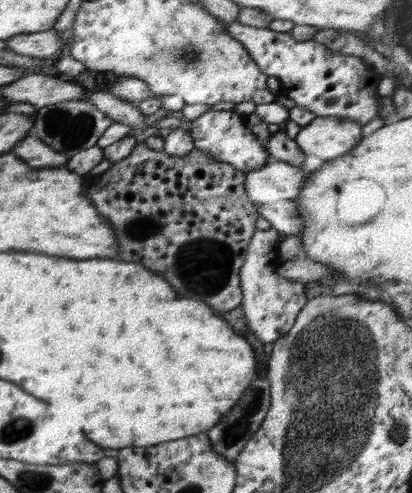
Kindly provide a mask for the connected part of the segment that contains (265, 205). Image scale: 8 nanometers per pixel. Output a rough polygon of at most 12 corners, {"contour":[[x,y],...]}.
{"contour":[[283,161],[247,172],[258,214],[280,233],[303,227],[304,170]]}

